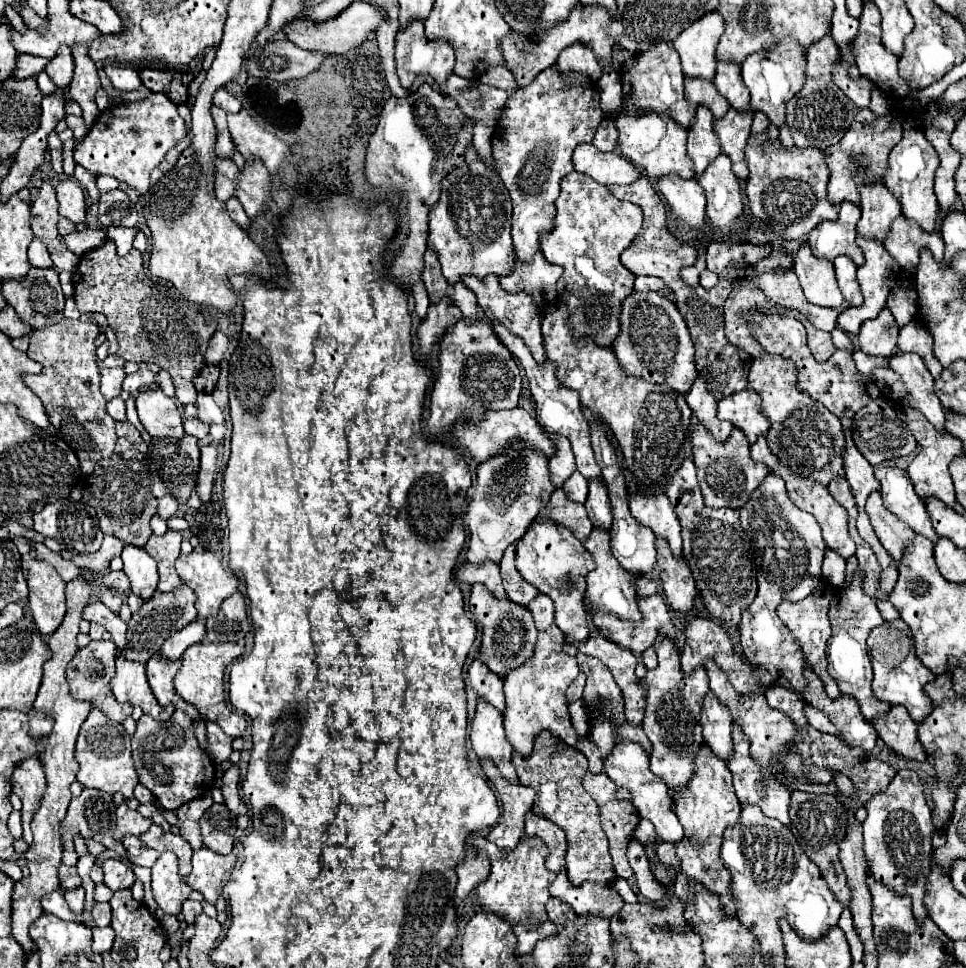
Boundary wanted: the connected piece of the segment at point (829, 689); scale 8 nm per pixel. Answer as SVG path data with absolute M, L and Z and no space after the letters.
M827 583L821 585L821 589L815 589L815 593L811 593L807 599L803 601L797 601L797 603L789 603L789 601L783 601L779 607L777 607L777 615L779 619L785 623L785 627L791 631L793 639L801 645L801 651L803 651L803 659L807 665L811 665L811 669L819 675L819 679L823 681L825 685L825 693L831 697L831 699L837 699L841 693L837 689L837 683L827 675L827 655L825 655L825 643L829 639L829 633L831 633L831 627L829 627L829 617L827 617L827 611L829 611L829 603L831 603L831 589Z

